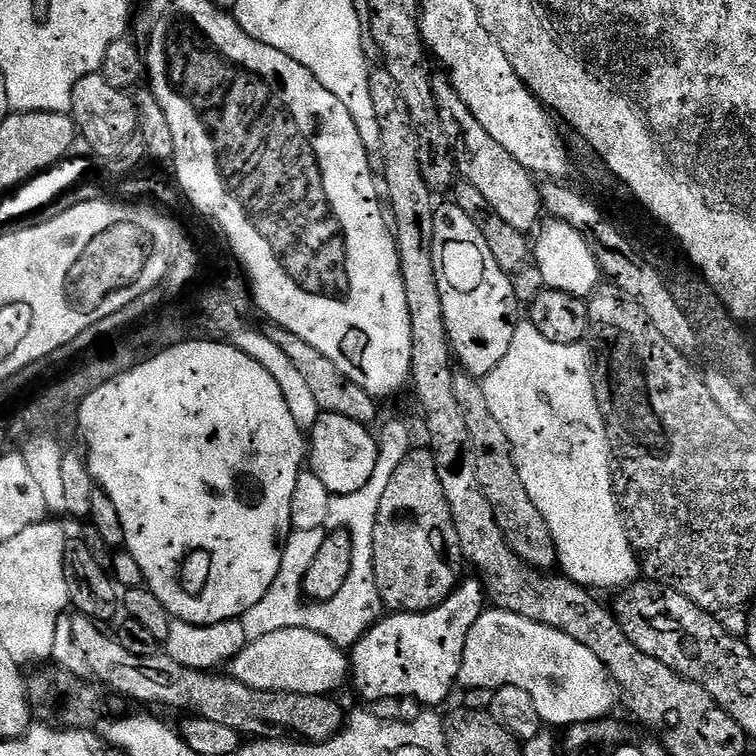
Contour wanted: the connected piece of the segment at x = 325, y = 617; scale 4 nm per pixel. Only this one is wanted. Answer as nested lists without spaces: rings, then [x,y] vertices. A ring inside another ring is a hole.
[[[400,420],[388,421],[377,433],[379,446],[378,461],[370,481],[353,494],[333,496],[330,500],[329,513],[325,527],[333,530],[346,530],[352,542],[352,565],[348,578],[338,594],[326,602],[308,602],[303,590],[303,578],[310,566],[308,560],[300,564],[300,536],[296,540],[283,541],[284,553],[282,566],[278,570],[278,578],[266,590],[262,602],[240,617],[242,626],[246,630],[246,638],[257,640],[274,630],[302,628],[314,630],[345,650],[351,649],[382,615],[382,605],[376,579],[372,573],[374,525],[377,522],[378,509],[382,504],[387,483],[394,478],[394,473],[410,453],[414,441],[409,428]]]

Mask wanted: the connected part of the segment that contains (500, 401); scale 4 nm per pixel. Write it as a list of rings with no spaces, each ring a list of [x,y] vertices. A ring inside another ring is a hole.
[[[530,322],[517,323],[514,330],[514,338],[510,342],[510,350],[506,350],[506,358],[494,366],[494,370],[488,376],[483,377],[486,402],[490,405],[490,411],[494,418],[506,430],[506,438],[510,438],[512,457],[518,466],[518,478],[522,478],[522,486],[526,486],[526,494],[530,494],[534,506],[538,506],[538,514],[546,518],[546,526],[550,526],[550,534],[554,538],[554,546],[558,557],[558,568],[568,579],[580,585],[582,588],[597,590],[596,588],[616,588],[623,590],[635,583],[641,575],[642,569],[632,544],[628,541],[628,529],[624,526],[624,517],[620,511],[620,502],[614,491],[612,478],[612,447],[608,444],[608,431],[602,418],[602,410],[598,410],[598,398],[594,390],[592,374],[594,368],[590,363],[590,352],[583,343],[563,344],[562,342],[550,342],[550,338],[544,337],[540,331]]]

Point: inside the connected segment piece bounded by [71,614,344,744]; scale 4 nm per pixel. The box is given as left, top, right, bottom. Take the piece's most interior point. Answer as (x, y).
(157, 679)

